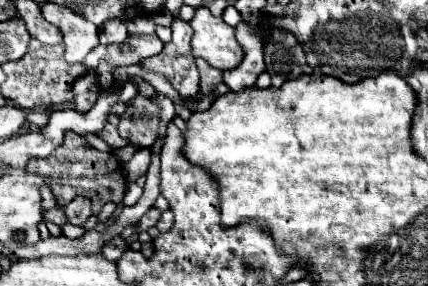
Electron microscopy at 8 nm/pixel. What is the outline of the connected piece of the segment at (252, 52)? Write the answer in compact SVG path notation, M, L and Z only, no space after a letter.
M244 21L236 27L236 39L244 47L246 55L236 69L224 73L224 85L230 91L242 91L244 87L252 87L256 83L256 77L266 69L262 57L262 43L258 39L252 39L252 29Z

